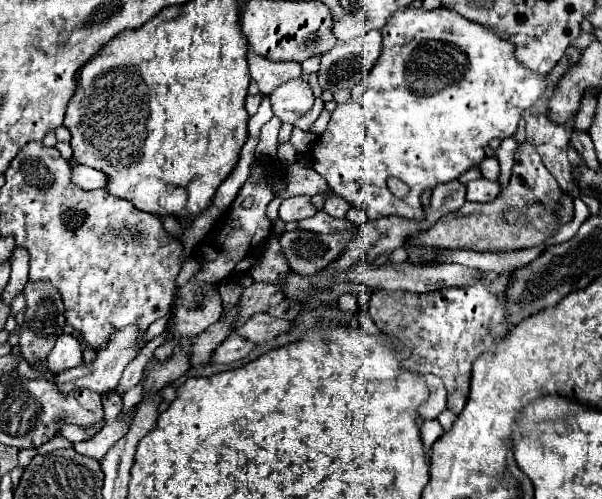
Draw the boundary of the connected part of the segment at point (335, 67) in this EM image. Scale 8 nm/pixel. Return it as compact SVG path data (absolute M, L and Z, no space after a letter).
M366 32L364 36L338 42L320 58L318 82L322 90L354 88L376 64L382 50L380 32Z

